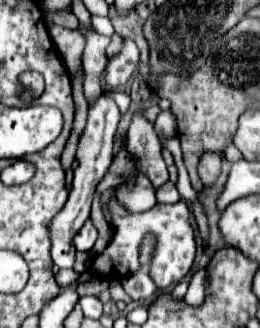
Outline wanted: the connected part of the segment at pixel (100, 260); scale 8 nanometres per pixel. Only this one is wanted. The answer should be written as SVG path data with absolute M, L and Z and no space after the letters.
M116 189L112 191L112 197L108 201L108 211L112 215L112 227L114 227L114 237L108 243L108 247L94 259L92 271L96 273L110 273L112 277L126 277L136 273L140 267L138 261L138 247L142 243L144 233L152 231L156 233L156 249L152 255L152 277L158 289L174 287L176 283L182 281L182 277L190 271L196 255L196 239L194 239L194 229L190 223L190 209L186 201L178 201L174 205L154 205L148 211L142 213L130 213L116 197Z

